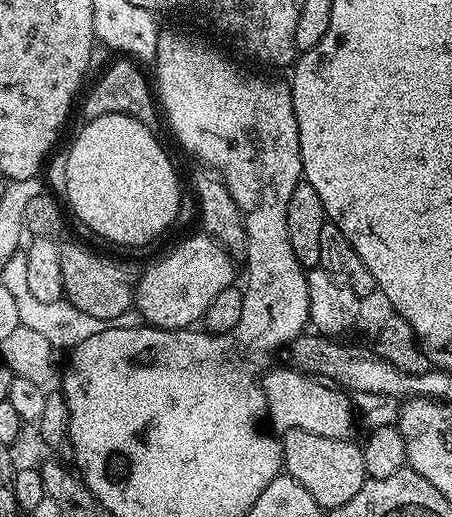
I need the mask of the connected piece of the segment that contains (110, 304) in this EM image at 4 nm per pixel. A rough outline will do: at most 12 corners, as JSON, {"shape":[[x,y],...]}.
{"shape":[[63,243],[66,302],[119,321],[135,301],[133,275],[79,243]]}

